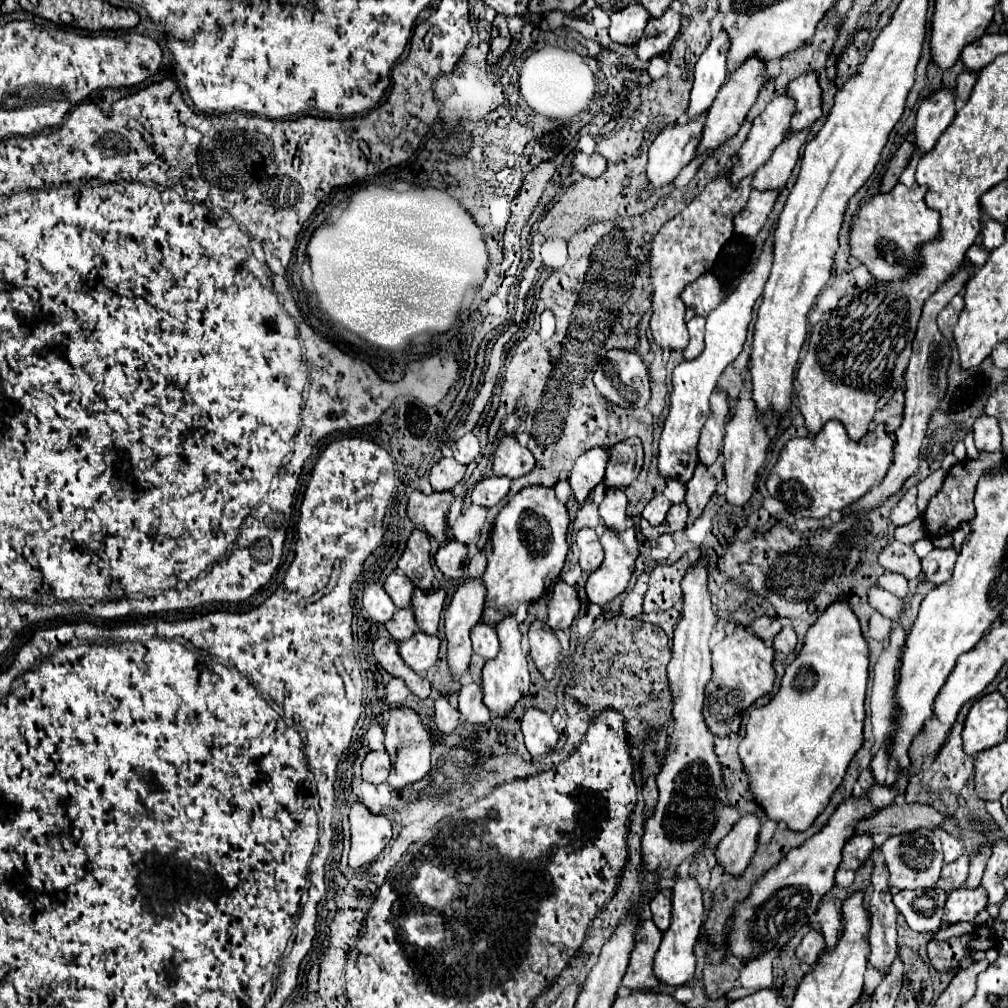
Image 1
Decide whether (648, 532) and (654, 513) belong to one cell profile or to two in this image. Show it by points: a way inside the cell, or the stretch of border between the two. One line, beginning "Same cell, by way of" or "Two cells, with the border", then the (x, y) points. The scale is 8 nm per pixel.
Two cells, with the border (642, 516), (645, 520), (647, 520), (647, 522), (649, 522), (649, 524), (652, 524), (653, 526), (663, 525)

